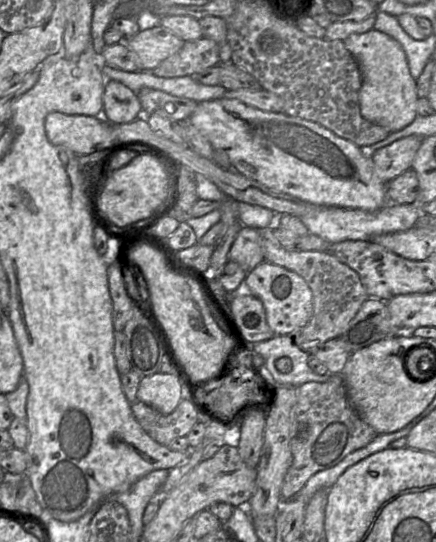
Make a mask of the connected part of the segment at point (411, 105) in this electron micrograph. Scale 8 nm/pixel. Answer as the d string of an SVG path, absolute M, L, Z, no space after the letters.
M375 29L362 34L352 34L343 42L361 71L359 106L363 118L388 129L391 133L411 124L418 116L416 81L410 74L406 54L400 43Z

